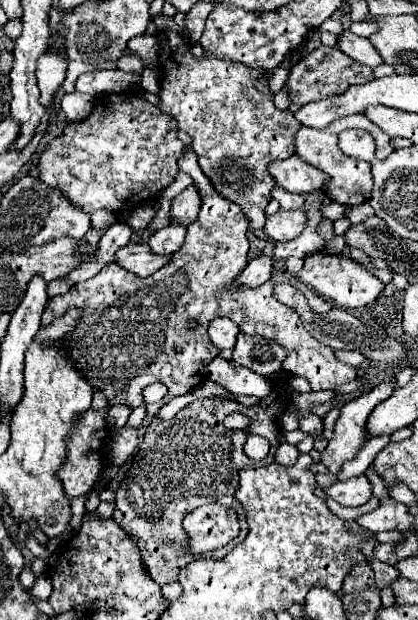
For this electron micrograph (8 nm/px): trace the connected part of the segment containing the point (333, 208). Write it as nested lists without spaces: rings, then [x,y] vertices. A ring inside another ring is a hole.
[[[330,202],[328,206],[324,206],[324,218],[330,218],[330,220],[338,220],[338,218],[342,218],[344,216],[344,210],[346,210],[346,206],[342,206],[342,204],[338,204],[338,202]]]

